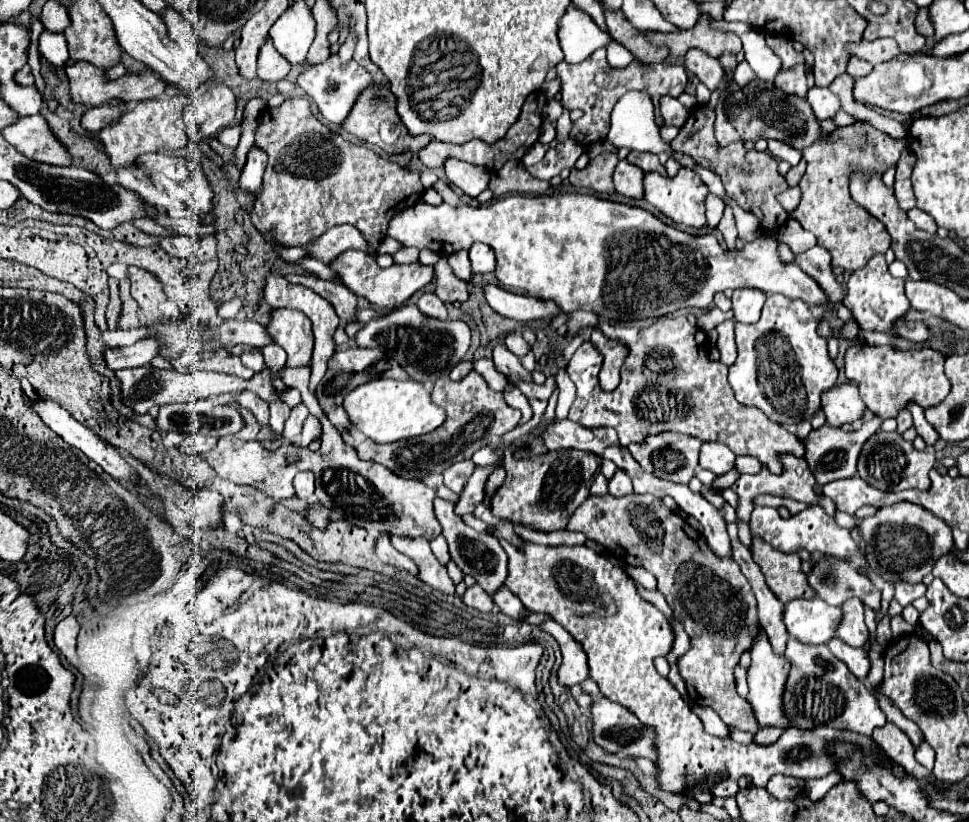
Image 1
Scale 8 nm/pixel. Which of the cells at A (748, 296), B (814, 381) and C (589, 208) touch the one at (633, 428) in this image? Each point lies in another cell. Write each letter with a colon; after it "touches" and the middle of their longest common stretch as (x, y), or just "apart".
A: apart
B: touches (750, 406)
C: touches (585, 310)

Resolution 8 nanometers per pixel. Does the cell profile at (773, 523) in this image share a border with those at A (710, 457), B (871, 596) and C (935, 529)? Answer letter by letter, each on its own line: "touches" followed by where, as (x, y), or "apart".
A: apart
B: touches (853, 565)
C: touches (866, 555)

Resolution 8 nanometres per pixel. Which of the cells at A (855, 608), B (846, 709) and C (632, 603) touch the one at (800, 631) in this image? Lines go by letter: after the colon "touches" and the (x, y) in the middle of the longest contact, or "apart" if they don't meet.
A: touches (839, 621)
B: touches (806, 643)
C: apart

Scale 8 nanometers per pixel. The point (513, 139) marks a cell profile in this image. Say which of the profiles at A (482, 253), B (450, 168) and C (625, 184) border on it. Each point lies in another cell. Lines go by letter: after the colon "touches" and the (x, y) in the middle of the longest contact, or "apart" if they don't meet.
A: apart
B: touches (471, 164)
C: apart

